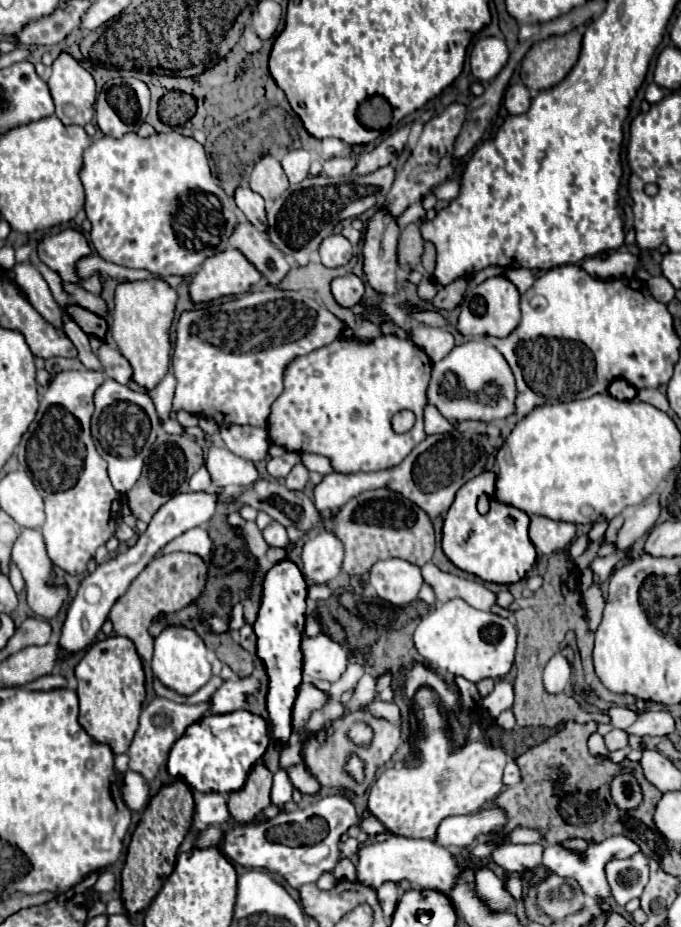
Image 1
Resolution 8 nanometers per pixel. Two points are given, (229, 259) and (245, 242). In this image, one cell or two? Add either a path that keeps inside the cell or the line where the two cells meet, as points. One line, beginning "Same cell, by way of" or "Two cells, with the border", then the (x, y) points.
Two cells, with the border (230, 247), (237, 248), (246, 256), (248, 262), (251, 262), (256, 267), (256, 270), (262, 274), (263, 282)

